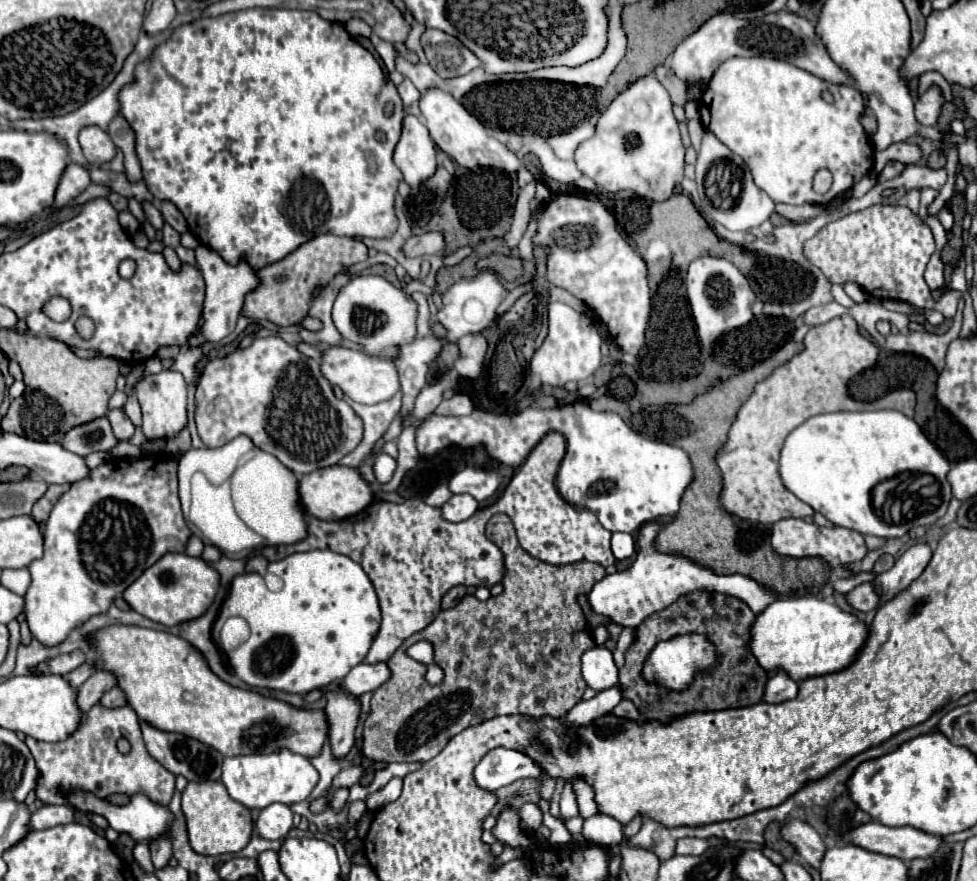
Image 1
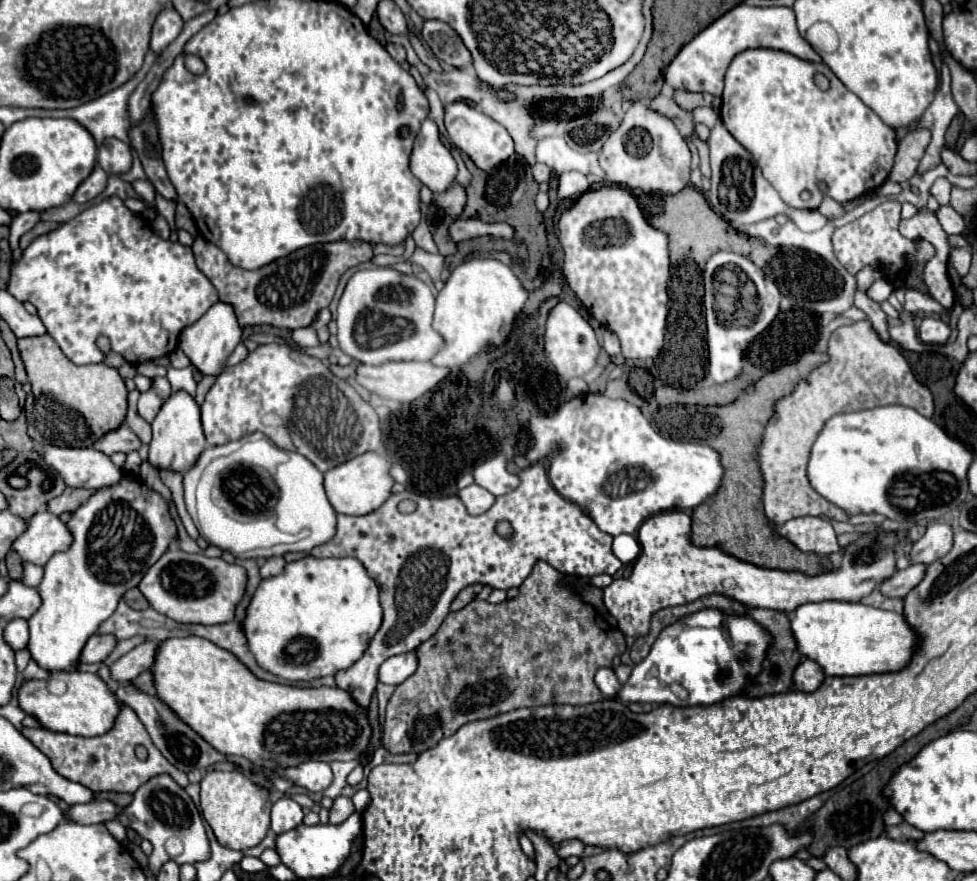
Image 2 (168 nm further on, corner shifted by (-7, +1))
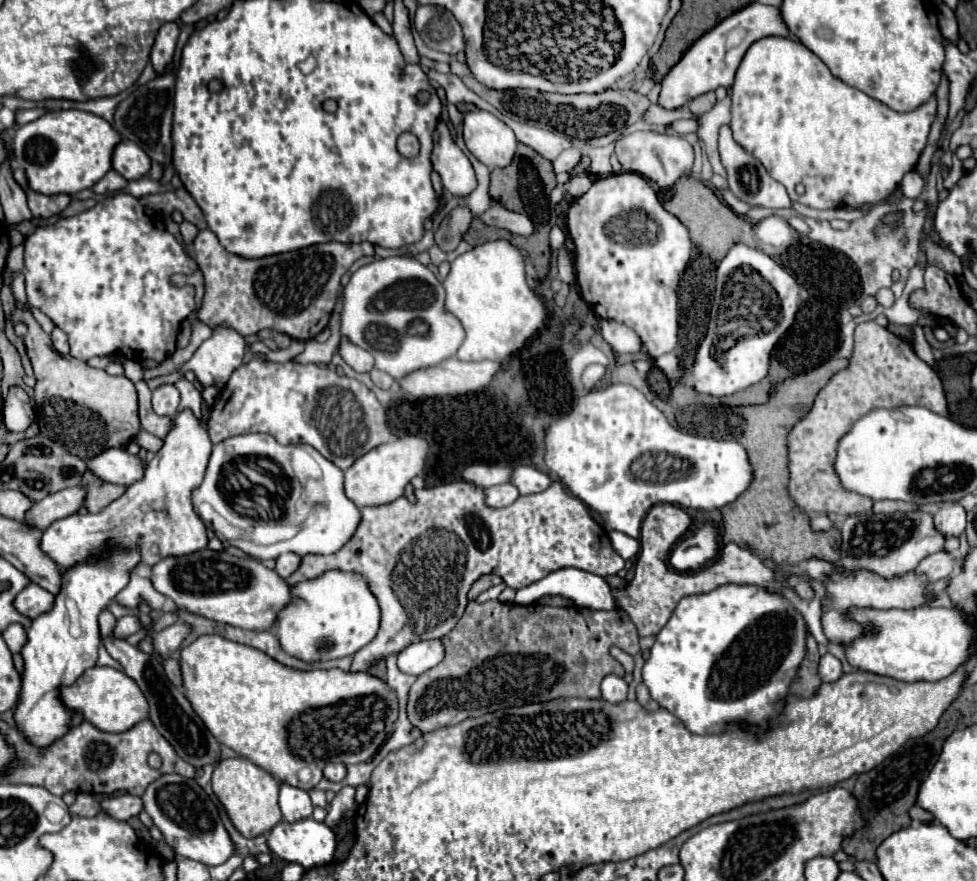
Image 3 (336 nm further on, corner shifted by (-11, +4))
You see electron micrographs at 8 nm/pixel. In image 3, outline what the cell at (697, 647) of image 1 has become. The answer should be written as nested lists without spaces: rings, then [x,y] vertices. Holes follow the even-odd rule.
[[[723,585],[723,587],[717,587],[711,593],[705,593],[705,595],[685,597],[675,607],[675,611],[671,613],[671,619],[667,621],[667,625],[657,635],[657,639],[655,639],[655,643],[651,647],[649,659],[643,665],[643,683],[649,689],[651,697],[663,709],[667,709],[675,717],[679,717],[691,733],[721,733],[725,729],[725,725],[729,725],[729,723],[747,723],[747,725],[755,725],[759,729],[767,729],[769,717],[773,717],[773,715],[777,715],[781,711],[783,697],[787,695],[789,683],[797,675],[797,669],[799,669],[799,665],[803,661],[805,637],[807,637],[807,627],[805,627],[803,617],[789,605],[789,601],[783,595],[775,595],[775,593],[769,593],[769,591],[753,587],[753,585]]]

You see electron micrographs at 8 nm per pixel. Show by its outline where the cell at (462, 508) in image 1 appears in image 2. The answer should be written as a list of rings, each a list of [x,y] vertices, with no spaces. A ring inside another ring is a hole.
[[[471,484],[463,490],[459,490],[459,498],[463,500],[463,504],[467,506],[467,510],[471,514],[483,514],[487,512],[493,504],[495,504],[495,496],[491,492],[487,492],[485,488],[477,486],[477,484]]]

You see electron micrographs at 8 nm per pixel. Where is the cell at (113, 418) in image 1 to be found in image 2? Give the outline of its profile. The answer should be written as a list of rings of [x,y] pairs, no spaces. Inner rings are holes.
[[[133,390],[129,392],[129,412],[127,412],[127,420],[125,424],[141,438],[143,444],[149,444],[151,442],[151,424],[145,422],[139,412],[137,412],[137,398],[139,398],[139,392]]]

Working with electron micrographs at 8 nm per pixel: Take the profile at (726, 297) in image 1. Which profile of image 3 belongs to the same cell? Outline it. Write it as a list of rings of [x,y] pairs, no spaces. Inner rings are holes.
[[[743,243],[733,245],[715,271],[715,293],[709,311],[707,333],[697,349],[693,363],[695,389],[699,393],[723,397],[723,395],[733,395],[761,381],[769,369],[769,353],[775,347],[777,339],[793,325],[797,307],[799,307],[799,287],[783,267],[779,267],[769,255],[757,249],[751,249]]]

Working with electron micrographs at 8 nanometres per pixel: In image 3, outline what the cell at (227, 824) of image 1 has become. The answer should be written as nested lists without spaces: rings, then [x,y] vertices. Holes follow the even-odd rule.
[[[239,757],[239,759],[219,761],[211,781],[213,781],[213,793],[217,795],[231,823],[243,837],[253,839],[265,835],[271,831],[271,827],[275,827],[283,819],[281,809],[277,805],[277,787],[279,787],[277,781],[267,771],[253,765],[249,759]]]

